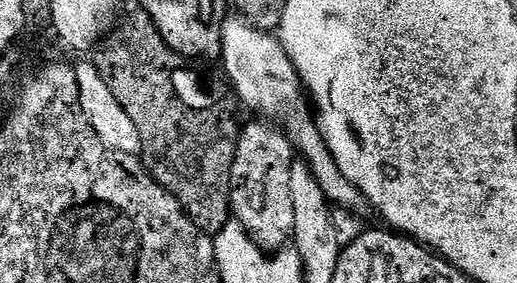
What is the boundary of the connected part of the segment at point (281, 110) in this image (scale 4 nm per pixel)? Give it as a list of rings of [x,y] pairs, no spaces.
[[[229,17],[223,22],[222,63],[222,70],[240,104],[246,110],[248,107],[249,110],[256,111],[259,114],[256,116],[274,123],[286,133],[296,156],[309,165],[313,177],[317,177],[317,185],[321,185],[332,208],[339,210],[340,207],[341,210],[352,211],[355,215],[372,214],[371,204],[363,196],[361,189],[357,189],[357,185],[353,185],[353,181],[349,181],[349,177],[341,173],[329,145],[319,132],[316,116],[309,110],[299,73],[278,38],[274,34],[257,30],[241,17]]]

